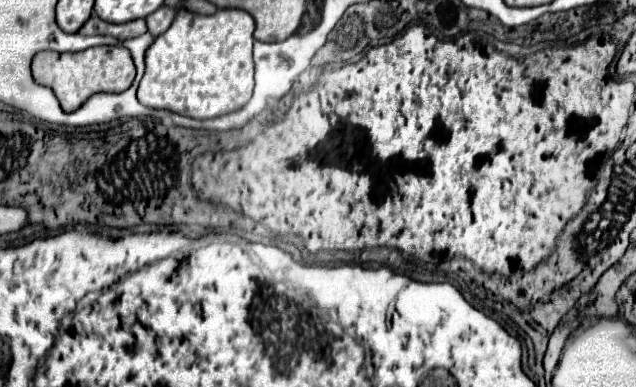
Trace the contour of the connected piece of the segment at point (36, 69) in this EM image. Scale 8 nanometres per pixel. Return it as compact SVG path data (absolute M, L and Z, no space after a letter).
M98 46L74 54L38 52L32 60L32 76L38 84L54 90L64 112L74 112L96 92L124 92L132 86L136 68L124 46Z

